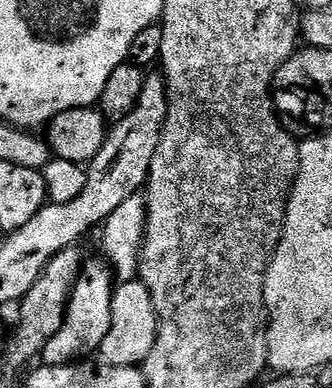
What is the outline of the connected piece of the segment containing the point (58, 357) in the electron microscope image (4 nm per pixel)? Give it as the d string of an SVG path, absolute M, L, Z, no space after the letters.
M101 258L84 261L81 276L75 282L65 311L65 324L59 326L59 332L45 347L43 360L46 365L71 364L78 358L88 357L85 355L88 352L96 353L101 347L103 338L107 338L111 330L111 298L115 287L115 279L113 280L108 267L110 265Z

